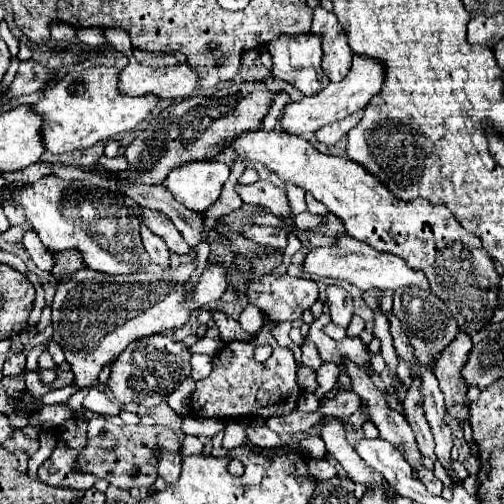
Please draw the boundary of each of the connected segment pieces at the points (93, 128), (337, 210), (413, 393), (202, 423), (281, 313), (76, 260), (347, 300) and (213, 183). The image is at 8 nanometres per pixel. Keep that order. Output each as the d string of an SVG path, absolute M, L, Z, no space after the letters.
M92 66L84 72L70 72L54 86L42 92L42 98L30 108L42 116L42 144L52 154L84 150L96 142L110 140L120 132L134 130L160 102L156 96L130 98L118 92L118 70Z
M254 130L234 138L232 148L250 162L262 162L282 182L292 182L304 192L312 192L316 200L342 218L352 238L370 244L374 250L400 256L410 268L422 270L432 294L448 306L458 328L466 330L466 334L480 332L492 320L498 308L500 286L494 260L482 248L480 238L464 230L446 206L434 206L418 198L402 202L356 162L322 154L302 136L290 136L278 130Z
M412 372L410 378L412 378L412 386L408 390L406 402L402 404L406 410L406 420L416 434L420 452L435 462L437 458L434 454L434 438L432 438L432 430L428 426L428 420L426 420L424 408L422 408L424 406L424 396L420 394L420 382L422 380L420 380L420 376L416 376L416 372Z
M194 415L184 417L181 431L184 435L195 435L197 437L212 437L220 430L225 429L225 424L216 419L202 419Z
M264 274L262 278L252 280L248 284L246 296L254 306L266 312L274 322L294 322L294 320L300 320L302 314L310 310L310 306L318 300L318 284L306 278L292 278L292 276L274 278L270 274Z
M76 250L60 252L60 254L56 254L56 266L52 270L52 276L62 278L64 274L70 274L72 270L80 270L80 268L86 268L80 258L80 252L76 252Z
M328 286L326 288L326 302L330 306L332 322L338 326L348 326L354 314L354 304L350 294L342 286Z
M216 160L190 162L174 168L164 186L172 192L174 200L184 204L188 210L206 212L220 198L228 174L230 168Z

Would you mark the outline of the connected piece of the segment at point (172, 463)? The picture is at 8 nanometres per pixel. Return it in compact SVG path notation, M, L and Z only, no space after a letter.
M164 450L159 457L158 476L164 478L166 482L176 482L180 476L180 464L182 464L182 456L180 452L170 454L168 450Z

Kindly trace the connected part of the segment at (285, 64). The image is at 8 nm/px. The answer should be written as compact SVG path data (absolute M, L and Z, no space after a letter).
M282 34L268 44L268 50L274 58L272 74L286 80L294 88L298 88L302 94L306 94L306 96L318 94L318 90L322 90L322 86L326 86L330 82L320 68L320 60L322 60L322 38L320 36L312 36L312 34L286 36L286 34Z

